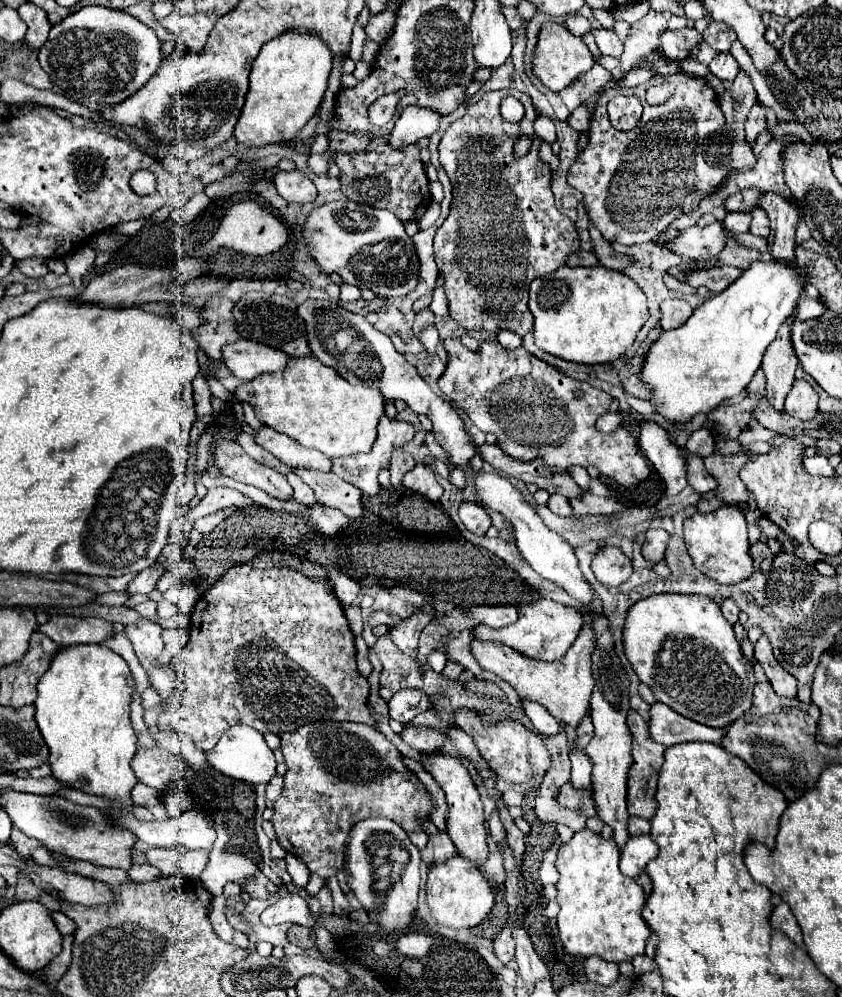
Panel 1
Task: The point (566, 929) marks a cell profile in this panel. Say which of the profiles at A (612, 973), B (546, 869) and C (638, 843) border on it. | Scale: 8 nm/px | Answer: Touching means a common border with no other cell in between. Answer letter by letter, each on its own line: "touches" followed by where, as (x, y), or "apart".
A: touches (601, 958)
B: touches (558, 872)
C: touches (620, 867)

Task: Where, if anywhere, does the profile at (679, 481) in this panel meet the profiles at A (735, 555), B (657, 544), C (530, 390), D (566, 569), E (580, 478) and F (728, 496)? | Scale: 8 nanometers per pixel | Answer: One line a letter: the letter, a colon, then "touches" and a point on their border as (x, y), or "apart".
A: apart
B: apart
C: touches (641, 452)
D: apart
E: apart
F: apart

